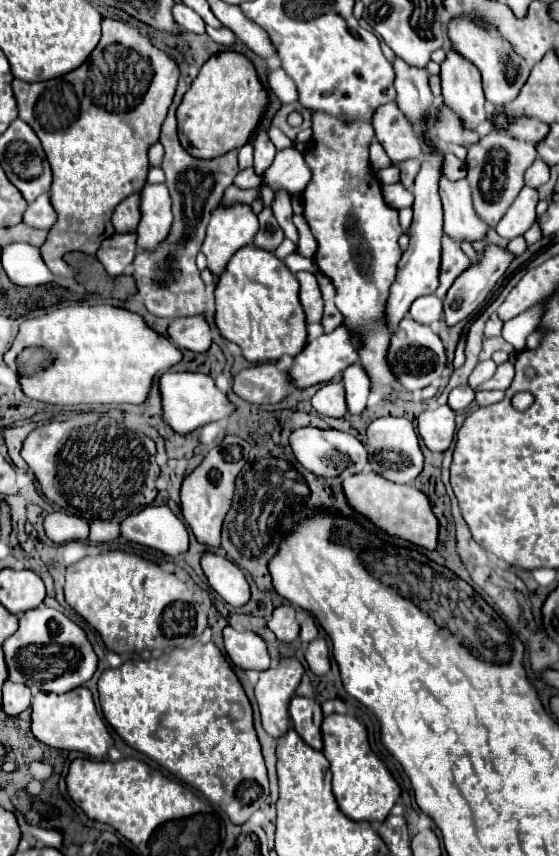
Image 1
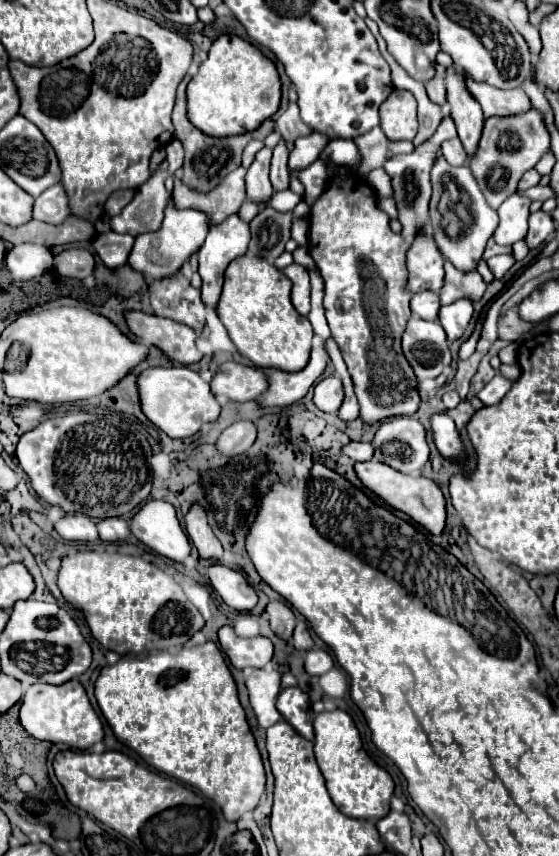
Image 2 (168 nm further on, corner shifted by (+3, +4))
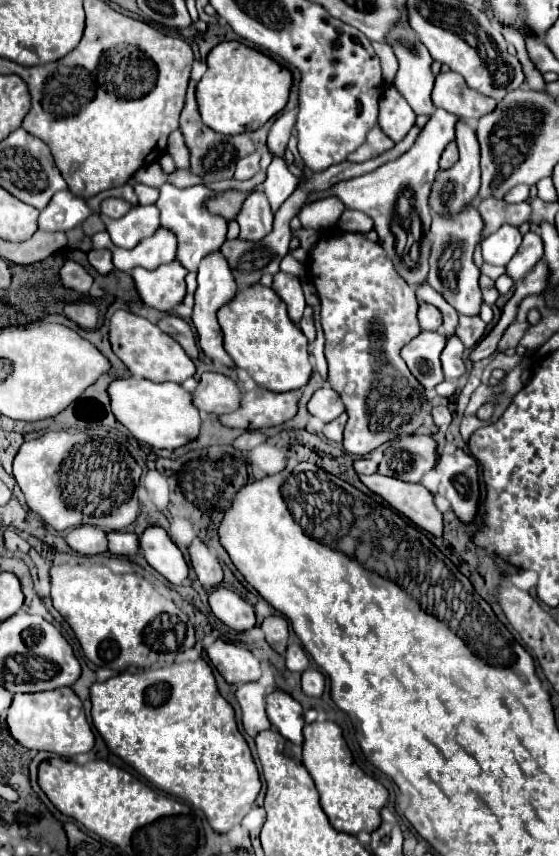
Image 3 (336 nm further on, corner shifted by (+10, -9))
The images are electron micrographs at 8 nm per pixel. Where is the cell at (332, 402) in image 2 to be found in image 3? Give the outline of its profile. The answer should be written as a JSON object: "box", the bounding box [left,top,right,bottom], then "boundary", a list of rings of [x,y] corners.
{"box":[307,386,345,422],"boundary":[[[323,386],[321,390],[317,390],[307,406],[309,406],[309,412],[323,422],[331,422],[345,412],[345,406],[343,406],[339,394],[335,390],[331,390],[329,386]]]}

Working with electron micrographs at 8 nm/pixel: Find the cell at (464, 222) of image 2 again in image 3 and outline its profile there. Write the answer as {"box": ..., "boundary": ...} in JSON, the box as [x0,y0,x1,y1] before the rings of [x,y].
{"box":[427,206,483,316],"boundary":[[[471,206],[471,210],[463,210],[463,214],[459,214],[459,218],[451,218],[451,220],[453,222],[433,216],[433,224],[431,224],[433,248],[431,248],[431,270],[429,270],[427,282],[459,314],[479,316],[483,296],[481,296],[481,288],[479,288],[479,268],[473,264],[473,252],[479,242],[483,220],[475,206]]]}

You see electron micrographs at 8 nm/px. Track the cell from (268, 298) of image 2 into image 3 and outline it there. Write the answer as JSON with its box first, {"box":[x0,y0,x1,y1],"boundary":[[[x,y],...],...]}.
{"box":[219,284,313,392],"boundary":[[[255,284],[239,292],[233,302],[219,310],[219,324],[225,334],[225,350],[235,366],[245,370],[261,388],[271,392],[291,392],[303,388],[311,376],[313,366],[309,360],[307,338],[297,324],[287,316],[285,304],[273,294],[271,288]]]}

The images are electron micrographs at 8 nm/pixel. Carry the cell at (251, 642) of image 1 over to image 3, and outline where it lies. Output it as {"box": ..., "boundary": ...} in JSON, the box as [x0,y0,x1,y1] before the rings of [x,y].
{"box":[207,640,261,684],"boundary":[[[215,640],[207,648],[207,656],[229,684],[255,682],[261,678],[259,660],[245,648],[239,648],[225,640]]]}

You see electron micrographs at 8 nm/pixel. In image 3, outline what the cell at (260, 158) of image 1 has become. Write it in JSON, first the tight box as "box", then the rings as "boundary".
{"box":[237,190,273,242],"boundary":[[[253,190],[249,194],[237,222],[241,226],[241,234],[239,234],[241,240],[259,242],[271,232],[273,212],[269,208],[267,196],[261,190]]]}

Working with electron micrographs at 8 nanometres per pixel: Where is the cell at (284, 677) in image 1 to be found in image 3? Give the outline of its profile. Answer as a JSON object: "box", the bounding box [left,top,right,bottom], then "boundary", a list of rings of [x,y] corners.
{"box":[235,682,271,736],"boundary":[[[259,682],[241,684],[235,696],[243,712],[243,728],[249,736],[271,728],[271,722],[265,714],[265,688]]]}

